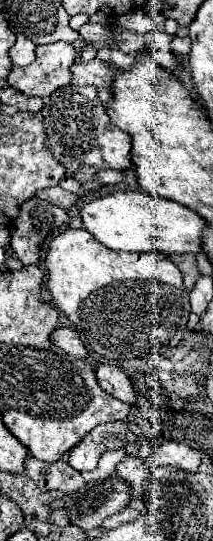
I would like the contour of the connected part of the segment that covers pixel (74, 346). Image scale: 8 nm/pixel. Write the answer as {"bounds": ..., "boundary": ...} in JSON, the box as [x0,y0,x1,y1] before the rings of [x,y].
{"bounds":[50,327,88,359],"boundary":[[[58,327],[58,329],[50,335],[50,341],[52,341],[56,347],[60,347],[62,351],[66,351],[68,355],[76,357],[76,359],[86,359],[86,355],[88,355],[88,351],[86,351],[84,343],[80,341],[78,333],[76,333],[74,329],[70,329],[70,327]]]}

